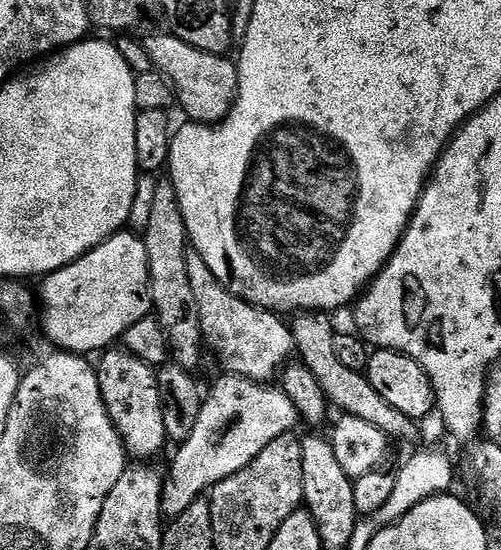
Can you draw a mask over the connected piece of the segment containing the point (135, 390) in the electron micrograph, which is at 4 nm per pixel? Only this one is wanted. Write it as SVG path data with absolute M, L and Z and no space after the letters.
M111 347L98 358L97 372L101 399L117 427L128 458L147 463L169 445L165 419L161 415L161 395L157 391L156 370L122 347Z

